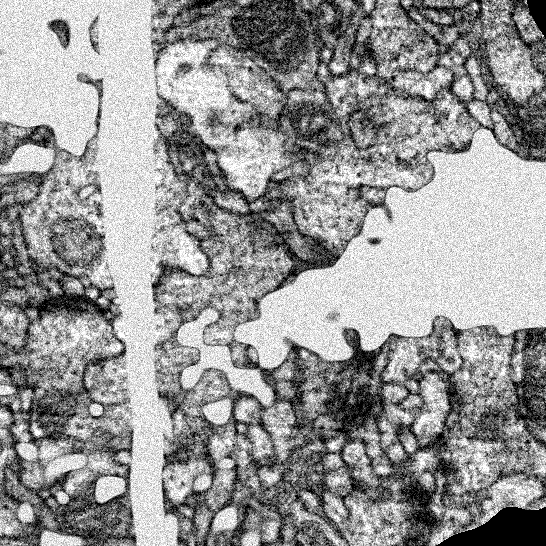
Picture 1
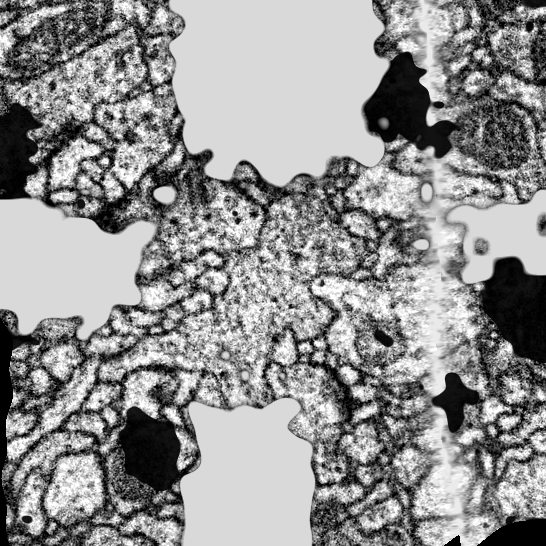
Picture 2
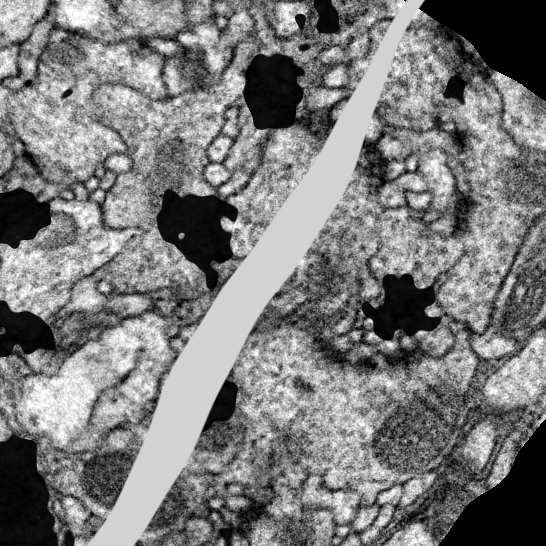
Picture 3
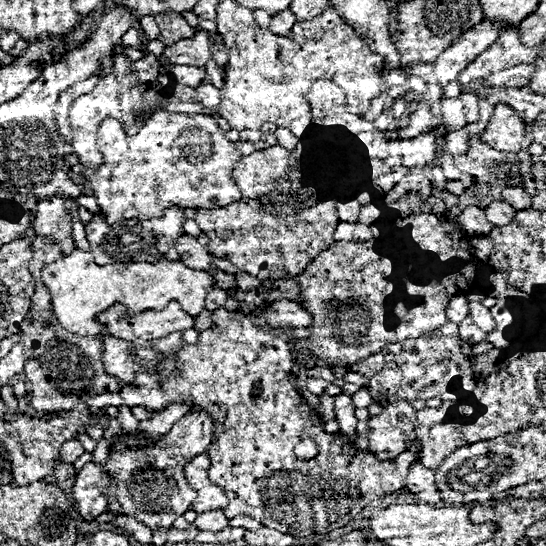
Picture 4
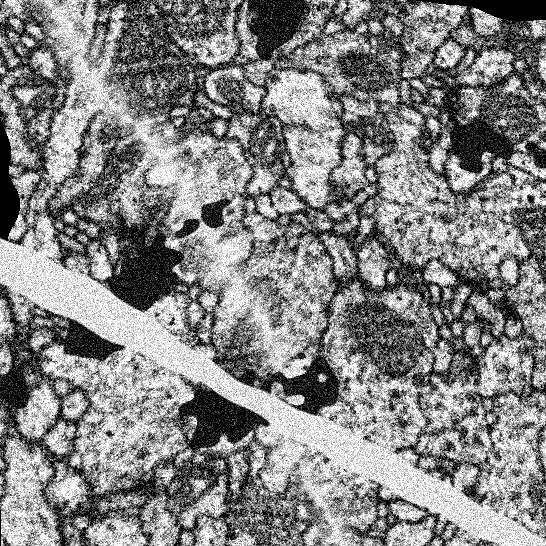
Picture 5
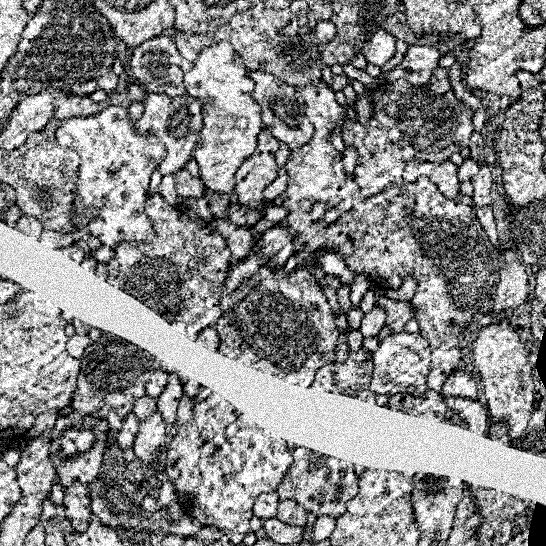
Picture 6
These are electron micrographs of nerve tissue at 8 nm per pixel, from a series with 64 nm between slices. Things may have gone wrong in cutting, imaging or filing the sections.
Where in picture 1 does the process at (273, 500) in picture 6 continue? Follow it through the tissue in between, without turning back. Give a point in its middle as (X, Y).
(395, 391)

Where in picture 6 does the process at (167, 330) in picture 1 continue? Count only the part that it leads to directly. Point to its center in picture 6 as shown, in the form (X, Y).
(76, 346)

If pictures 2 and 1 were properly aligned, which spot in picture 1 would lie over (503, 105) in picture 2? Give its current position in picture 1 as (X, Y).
(291, 6)

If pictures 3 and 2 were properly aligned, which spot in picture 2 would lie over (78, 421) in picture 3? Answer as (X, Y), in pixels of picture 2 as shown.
(483, 199)

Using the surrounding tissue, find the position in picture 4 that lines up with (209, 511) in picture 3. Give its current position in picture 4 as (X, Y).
(104, 413)

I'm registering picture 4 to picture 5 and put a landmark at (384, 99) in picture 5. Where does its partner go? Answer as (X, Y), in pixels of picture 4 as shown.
(102, 375)

